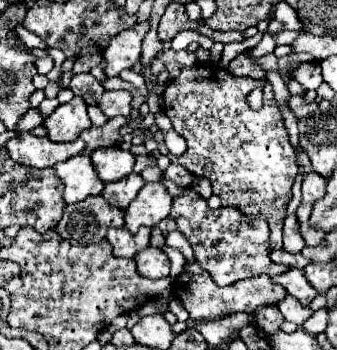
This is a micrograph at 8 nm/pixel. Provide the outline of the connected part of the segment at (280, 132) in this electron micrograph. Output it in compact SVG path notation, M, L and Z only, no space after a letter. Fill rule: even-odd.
M198 63L192 67L182 67L180 75L166 83L162 99L164 99L164 113L170 117L174 131L186 137L188 149L180 157L172 155L164 145L164 133L160 133L154 137L160 145L160 153L170 157L172 163L184 165L190 173L204 175L206 179L210 179L212 191L222 199L222 205L238 207L246 217L266 217L270 225L270 249L282 249L282 223L286 219L286 207L292 199L292 183L298 175L298 165L294 149L288 141L286 127L282 125L282 117L274 103L272 85L260 79L236 77L220 65ZM254 87L264 87L264 107L260 111L252 111L246 103L246 95Z

